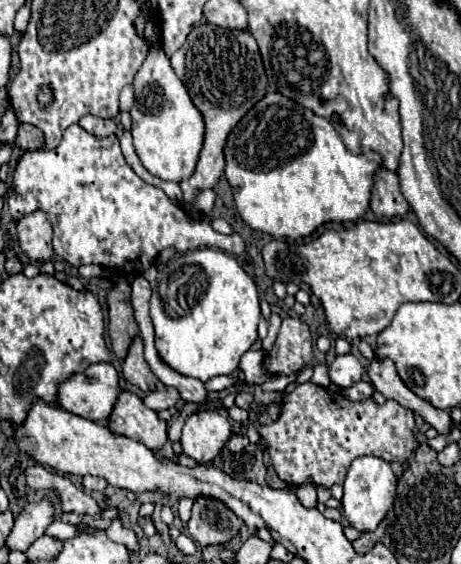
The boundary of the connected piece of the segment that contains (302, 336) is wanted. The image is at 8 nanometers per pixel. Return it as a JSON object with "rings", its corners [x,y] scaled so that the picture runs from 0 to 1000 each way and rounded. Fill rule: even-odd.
{"rings":[[[616,564],[594,617],[581,624],[577,652],[599,667],[629,667],[677,638],[672,582],[646,564]]]}

